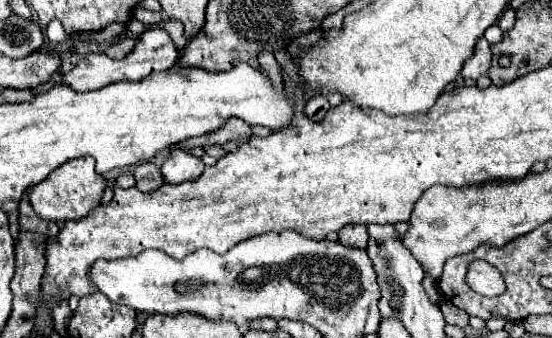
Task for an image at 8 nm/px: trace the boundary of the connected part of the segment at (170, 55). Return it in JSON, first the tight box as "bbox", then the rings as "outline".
{"bbox":[62,28,180,92],"outline":[[[150,28],[146,30],[134,50],[122,58],[122,60],[112,60],[108,58],[106,54],[88,54],[74,70],[70,70],[62,82],[68,84],[70,88],[74,88],[76,92],[88,92],[88,90],[98,90],[106,84],[114,84],[114,82],[120,82],[120,80],[142,80],[146,76],[150,76],[152,72],[162,72],[162,70],[168,70],[176,64],[180,52],[174,48],[174,42],[172,38],[168,36],[168,32],[164,28]]]}

